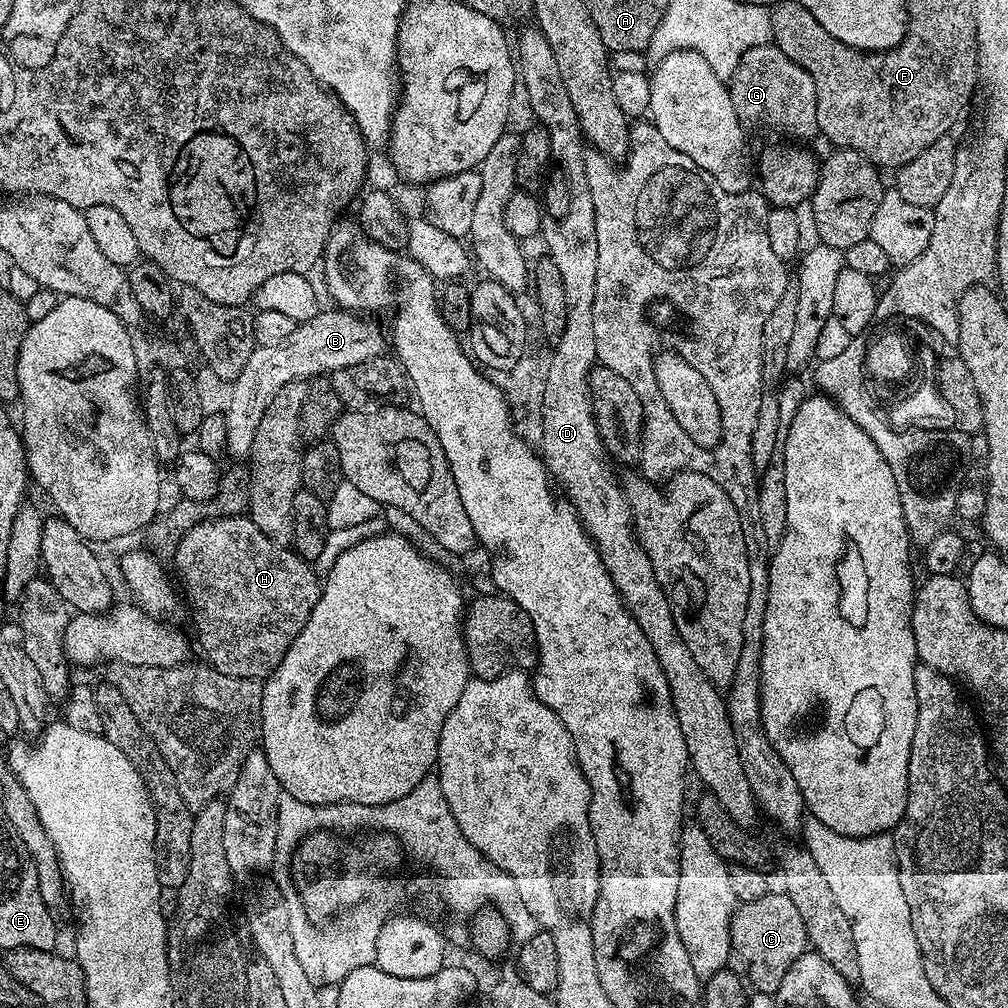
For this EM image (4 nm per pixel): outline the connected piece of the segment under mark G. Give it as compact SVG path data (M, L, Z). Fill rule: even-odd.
M769 42L762 46L754 46L742 54L738 66L734 70L732 79L728 84L728 93L734 102L734 114L738 116L741 124L749 133L773 132L773 137L783 138L788 142L808 142L804 140L817 139L820 127L818 126L818 102L814 90L814 78L798 66L798 62L790 62L782 50Z

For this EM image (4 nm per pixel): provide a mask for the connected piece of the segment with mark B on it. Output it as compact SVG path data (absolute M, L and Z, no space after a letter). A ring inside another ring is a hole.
M321 310L314 318L297 323L296 329L278 346L257 346L250 354L250 359L246 361L246 366L242 366L242 374L238 374L236 380L231 381L232 393L228 396L228 405L224 408L222 419L224 422L224 446L227 455L244 458L252 441L252 434L255 433L257 421L262 420L262 414L270 406L274 394L278 394L281 384L291 379L300 377L323 377L346 366L358 366L362 362L372 360L375 356L383 356L386 352L386 336L380 333L380 328L376 324L371 324L371 319L361 318L347 310L332 310L328 312Z

